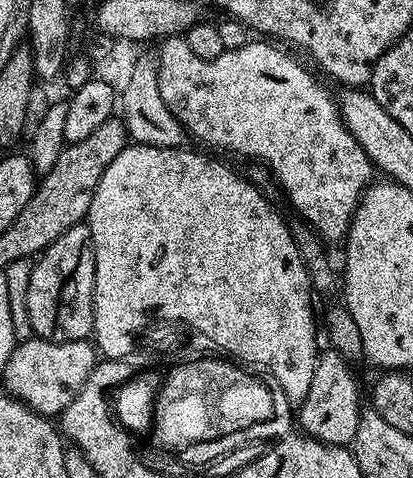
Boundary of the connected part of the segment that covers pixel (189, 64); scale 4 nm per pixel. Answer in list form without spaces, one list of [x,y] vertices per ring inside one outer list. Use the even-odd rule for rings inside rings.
[[[183,35],[165,36],[159,41],[160,49],[154,52],[162,99],[183,125],[185,133],[192,135],[193,132],[212,148],[264,161],[272,169],[283,199],[286,202],[288,199],[295,215],[308,223],[322,241],[343,241],[352,215],[360,205],[360,197],[373,183],[372,159],[344,125],[337,97],[331,96],[294,57],[287,56],[283,47],[275,46],[280,47],[256,38],[246,46],[229,48],[218,54],[218,58],[207,60],[198,58],[198,54],[186,46]]]

